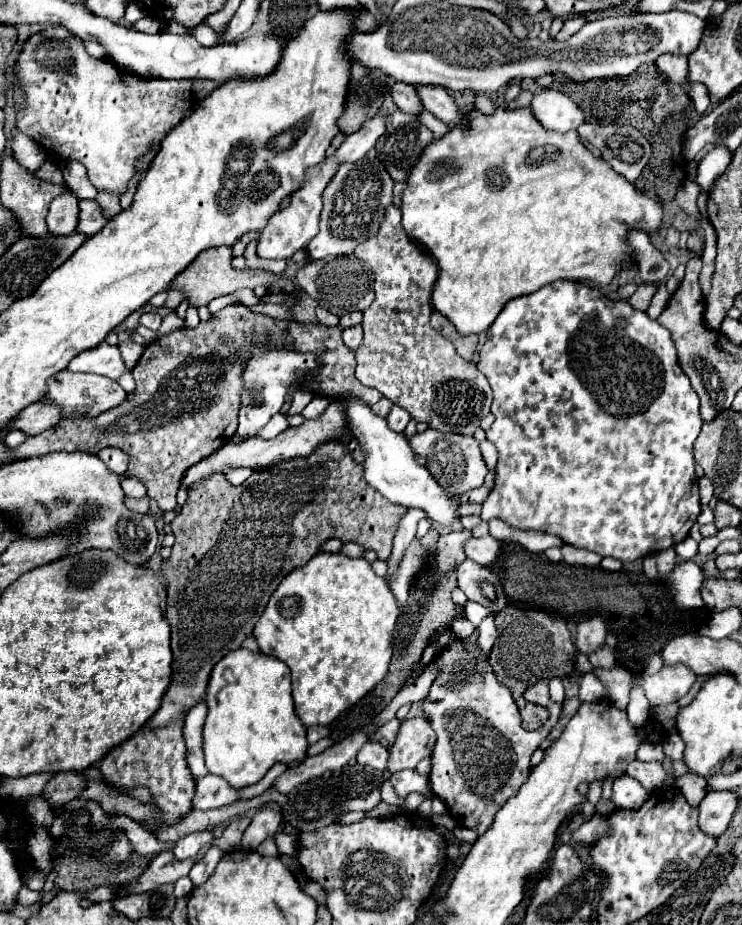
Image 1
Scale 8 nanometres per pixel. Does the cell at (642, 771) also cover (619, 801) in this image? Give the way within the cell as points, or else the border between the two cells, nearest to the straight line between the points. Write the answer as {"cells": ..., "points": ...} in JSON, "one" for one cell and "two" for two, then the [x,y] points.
{"cells":"two","points":[[625,773],[628,776],[635,778],[638,782],[640,782],[640,784],[644,786],[644,788],[648,790],[649,793]]}

